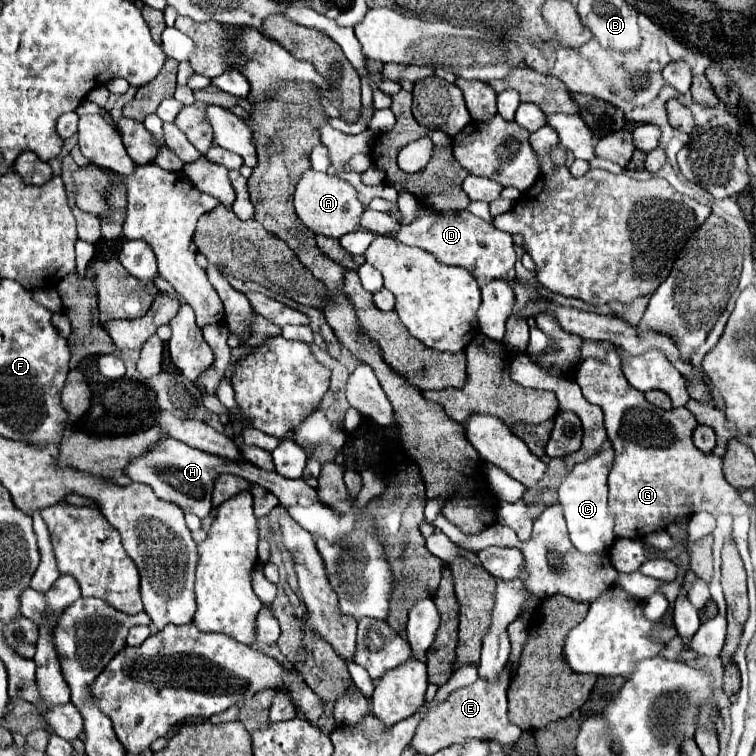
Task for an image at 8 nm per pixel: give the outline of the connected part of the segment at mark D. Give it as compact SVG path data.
M468 210L448 212L448 214L436 212L432 216L418 218L412 224L400 226L400 230L396 234L392 234L392 238L406 246L416 246L426 252L432 252L444 264L462 266L466 270L472 270L474 278L478 278L480 284L484 280L504 278L508 274L508 270L514 268L514 262L516 262L512 234L496 230L494 224L484 222L482 218L470 214Z

